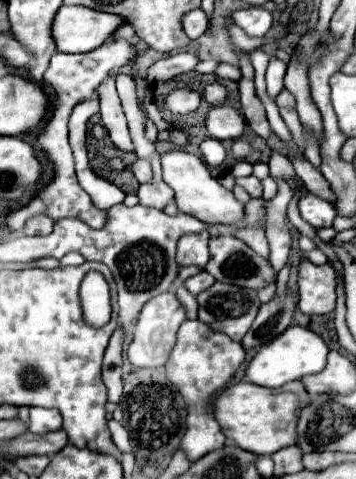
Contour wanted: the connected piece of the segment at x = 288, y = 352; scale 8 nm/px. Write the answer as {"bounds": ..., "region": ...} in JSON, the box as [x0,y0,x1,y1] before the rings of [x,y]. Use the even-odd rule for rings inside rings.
{"bounds":[246,327,328,387],"region":[[[288,327],[280,337],[262,345],[246,369],[246,381],[262,387],[282,387],[290,381],[302,379],[304,375],[320,373],[326,367],[328,345],[324,339],[306,327]]]}

